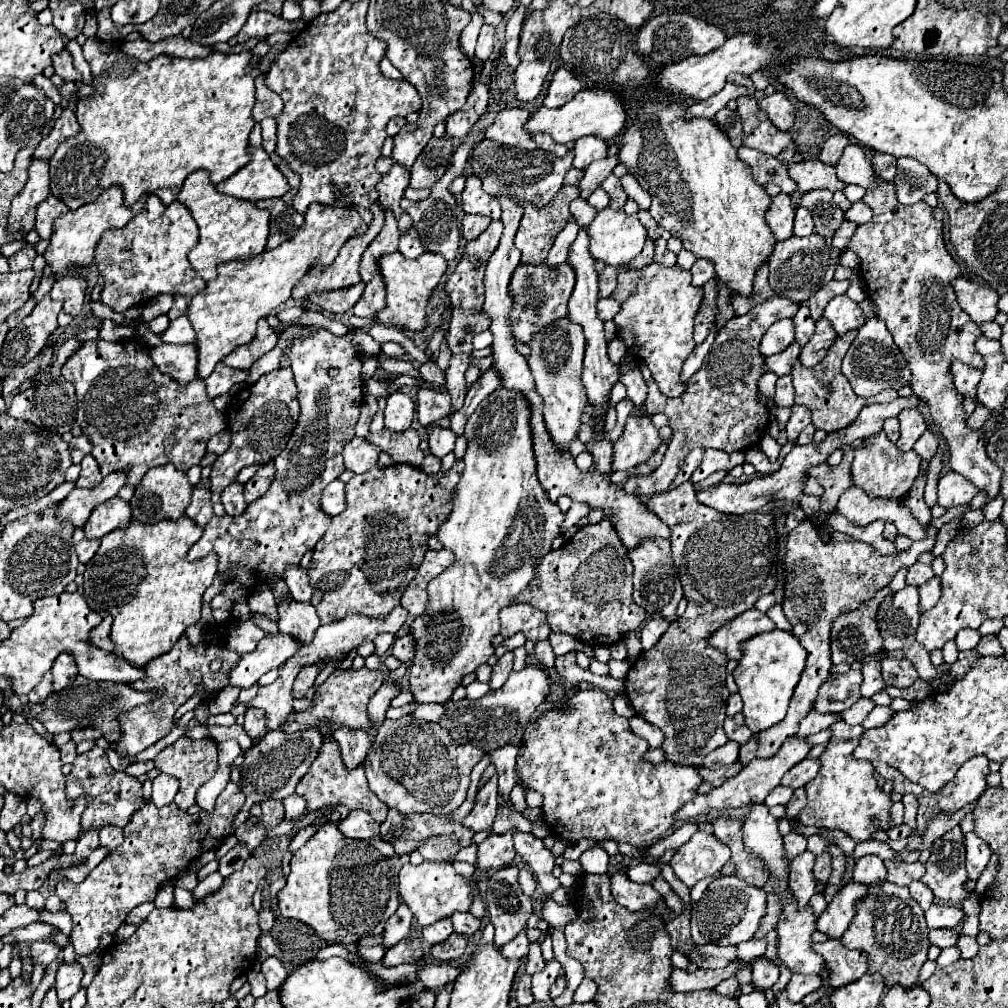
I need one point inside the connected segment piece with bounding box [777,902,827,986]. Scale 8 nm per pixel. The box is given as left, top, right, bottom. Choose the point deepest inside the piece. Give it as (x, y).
(795, 928)

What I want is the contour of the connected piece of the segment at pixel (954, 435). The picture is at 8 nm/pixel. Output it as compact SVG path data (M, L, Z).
M883 180L883 184L879 184L879 188L867 190L863 202L873 210L873 218L867 224L857 226L851 242L847 244L847 250L855 252L859 256L859 260L861 260L859 272L861 272L861 278L863 278L867 290L869 290L869 298L877 306L877 316L887 324L895 344L907 356L909 368L913 372L911 374L911 388L929 406L933 422L941 428L941 434L947 440L947 446L951 452L949 466L957 474L971 480L979 490L983 490L987 494L987 502L991 502L999 496L1001 468L987 456L983 432L967 426L967 416L963 410L963 396L955 390L953 376L951 376L951 364L955 360L965 362L973 368L985 366L983 356L975 348L975 340L981 336L981 330L963 312L963 308L959 306L959 302L955 298L951 282L955 278L961 278L961 266L951 258L951 254L945 248L943 222L933 218L933 208L925 202L919 202L913 206L899 204L893 186L895 186L893 182Z

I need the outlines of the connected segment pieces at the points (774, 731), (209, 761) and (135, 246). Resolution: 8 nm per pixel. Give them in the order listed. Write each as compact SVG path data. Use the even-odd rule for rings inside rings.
M811 520L799 524L791 530L787 538L787 554L783 560L785 568L785 600L783 610L793 624L793 634L801 640L801 646L807 650L807 668L795 688L785 720L771 726L767 732L757 734L757 758L773 758L781 744L793 736L799 728L799 722L813 710L817 692L821 684L829 678L831 670L831 624L843 612L853 612L861 604L867 604L875 592L889 586L893 572L909 566L909 550L899 552L897 556L881 556L873 546L861 542L823 542L819 538L819 528Z
M179 738L175 744L167 746L165 750L161 750L157 756L155 756L155 768L159 772L165 772L165 774L171 774L179 780L181 788L175 796L175 804L181 808L181 810L187 810L191 804L195 804L195 792L215 774L217 770L217 742L215 740L191 740L191 738Z
M151 194L143 210L129 220L127 226L117 232L105 232L95 248L95 264L105 278L101 302L119 314L125 314L129 308L145 306L159 294L195 296L207 284L195 274L187 260L187 254L197 240L197 224L189 210L179 200L163 204Z

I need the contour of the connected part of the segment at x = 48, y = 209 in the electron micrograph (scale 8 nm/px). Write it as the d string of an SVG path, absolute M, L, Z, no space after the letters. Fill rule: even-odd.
M47 196L47 200L43 200L37 208L37 220L35 220L35 230L41 238L49 238L51 236L51 226L53 226L53 220L59 218L61 214L69 212L69 208L57 200L55 196Z

